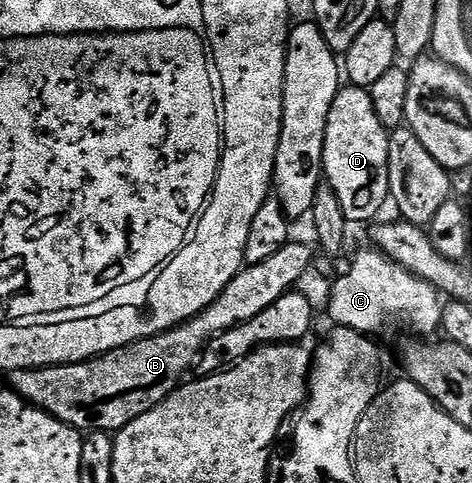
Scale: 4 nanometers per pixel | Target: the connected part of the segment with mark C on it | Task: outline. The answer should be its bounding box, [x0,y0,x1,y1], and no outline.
[330,247,443,335]

